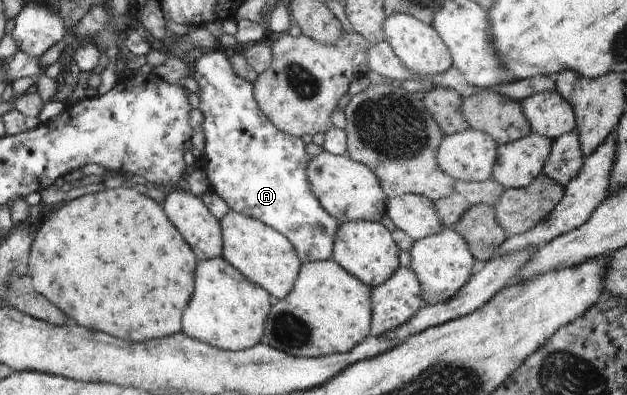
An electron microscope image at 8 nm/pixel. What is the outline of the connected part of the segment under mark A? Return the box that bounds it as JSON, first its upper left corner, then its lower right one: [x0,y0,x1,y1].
[190,49,340,264]

